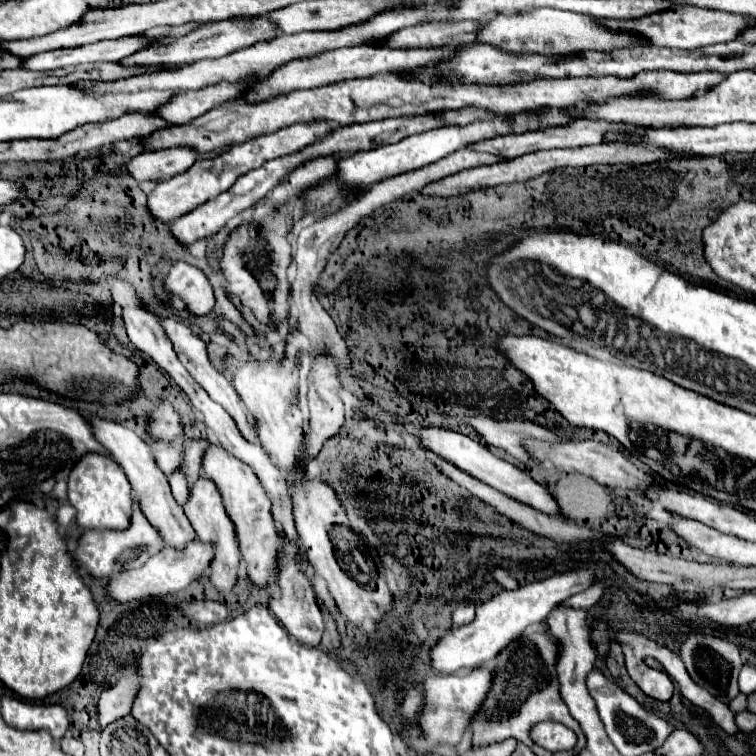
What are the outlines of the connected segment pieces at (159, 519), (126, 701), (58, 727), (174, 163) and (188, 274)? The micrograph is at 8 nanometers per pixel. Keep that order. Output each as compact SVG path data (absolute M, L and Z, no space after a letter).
M83 412L83 414L89 416L89 424L95 432L95 438L111 452L113 460L125 470L125 474L133 486L133 500L137 502L137 506L141 506L141 512L145 514L149 524L161 534L161 540L165 542L165 546L185 546L185 542L195 540L193 528L191 528L189 520L185 518L183 508L177 506L177 500L173 498L173 494L169 490L169 480L165 478L165 474L161 472L157 462L153 462L153 448L147 442L143 442L135 432L123 428L121 424L117 424L113 420L101 420L87 412Z
M135 674L121 678L117 684L107 688L97 702L99 726L105 728L115 720L125 718L131 710L131 704L133 704L137 690L139 690L139 680L137 680Z
M13 698L1 700L3 720L17 730L47 730L59 742L69 726L67 712L58 704L29 704Z
M169 148L169 150L157 150L157 152L145 152L137 158L129 158L125 162L125 170L129 176L135 178L135 182L161 182L163 178L173 178L195 162L197 152L193 148Z
M175 262L167 274L165 286L171 294L177 294L185 300L185 306L195 316L205 316L213 310L215 294L209 278L187 262Z

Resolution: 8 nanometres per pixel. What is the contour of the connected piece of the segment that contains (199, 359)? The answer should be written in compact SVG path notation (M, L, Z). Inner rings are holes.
M159 318L159 322L161 322L161 328L165 330L165 336L171 340L173 350L177 352L181 364L187 368L187 372L193 376L193 380L195 380L197 384L201 384L201 386L207 390L207 394L211 396L211 400L219 402L219 404L235 418L235 422L237 422L241 434L243 434L249 442L257 442L257 434L253 432L253 428L247 424L247 418L245 418L245 414L247 414L245 402L241 402L241 398L239 398L239 394L235 392L233 384L231 384L223 374L219 374L219 372L215 370L215 366L211 364L211 360L209 360L209 356L207 356L207 346L205 346L205 342L203 342L187 324L183 324L183 322L177 320L177 318Z

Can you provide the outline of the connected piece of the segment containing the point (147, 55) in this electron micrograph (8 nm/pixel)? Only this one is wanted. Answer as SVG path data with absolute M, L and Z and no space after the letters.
M255 18L249 24L247 22L221 20L221 22L211 22L209 26L201 26L193 34L175 38L169 44L157 44L157 46L151 44L151 46L145 46L145 50L137 50L137 54L131 54L129 58L123 58L117 64L129 66L129 68L133 68L133 66L159 66L159 64L177 64L177 66L183 66L183 64L189 64L189 62L197 62L201 58L221 58L225 54L231 54L233 50L251 46L253 42L267 40L267 38L273 38L273 36L275 36L275 28L265 18Z

